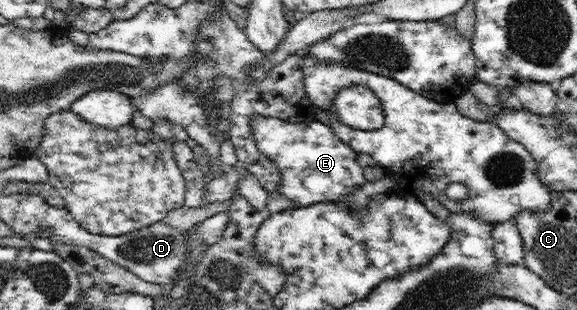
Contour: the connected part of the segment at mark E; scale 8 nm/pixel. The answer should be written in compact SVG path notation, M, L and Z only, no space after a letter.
M256 117L252 123L252 132L254 132L254 140L258 144L258 149L280 169L282 177L280 177L280 185L276 191L300 206L334 202L341 195L354 193L366 181L363 168L357 161L356 152L343 143L328 124L317 120L312 123L292 124L278 118Z

